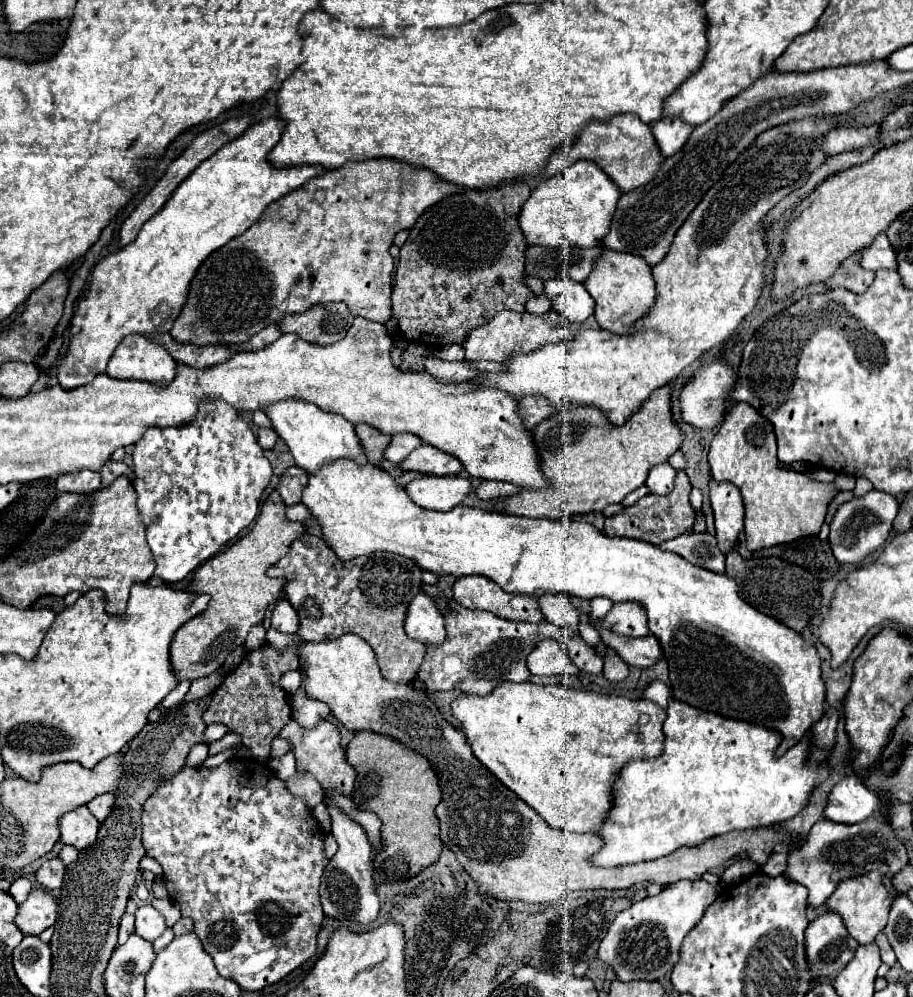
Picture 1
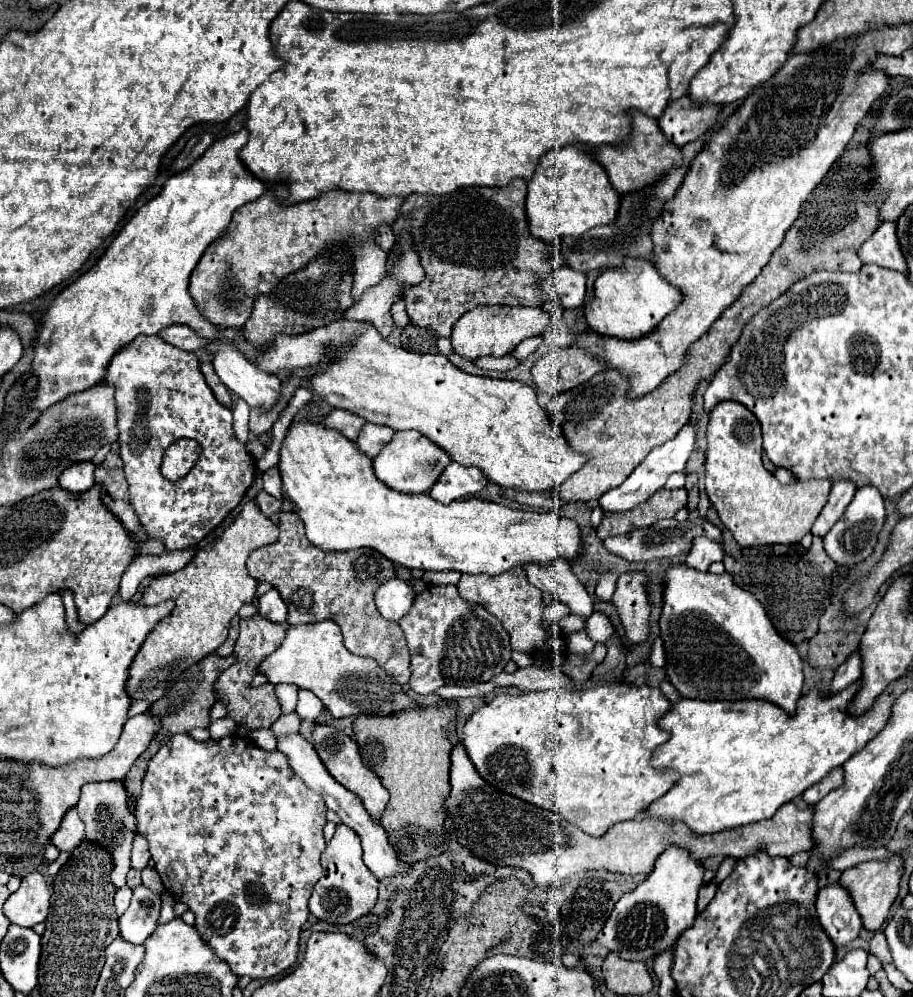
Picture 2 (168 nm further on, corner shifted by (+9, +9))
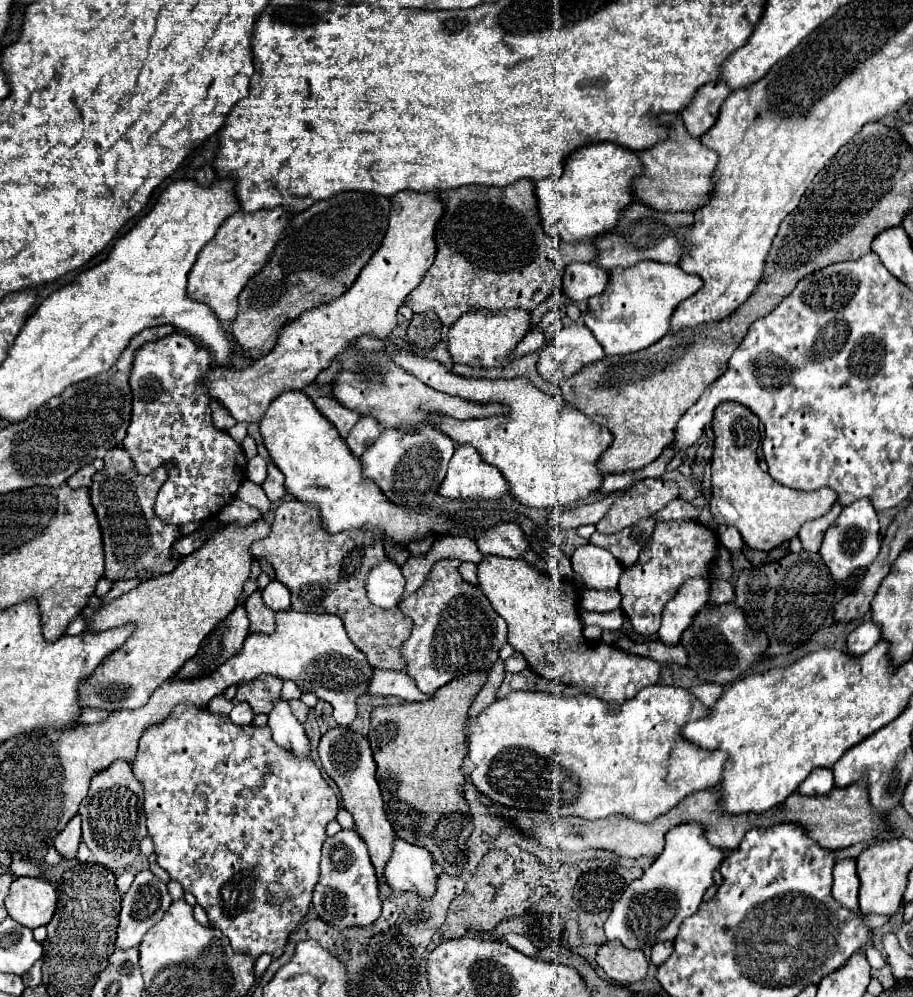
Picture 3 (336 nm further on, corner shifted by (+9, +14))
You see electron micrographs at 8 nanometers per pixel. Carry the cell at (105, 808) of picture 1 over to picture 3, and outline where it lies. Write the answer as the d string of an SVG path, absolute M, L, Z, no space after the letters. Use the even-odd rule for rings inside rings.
M115 760L107 770L91 780L89 796L81 802L83 842L93 852L95 860L111 870L125 870L139 856L139 842L147 836L143 812L143 788L133 776L129 760Z

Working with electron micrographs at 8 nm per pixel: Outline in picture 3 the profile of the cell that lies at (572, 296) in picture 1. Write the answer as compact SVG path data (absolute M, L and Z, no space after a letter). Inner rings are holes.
M569 264L563 276L563 292L573 302L597 296L609 282L609 270L593 264Z

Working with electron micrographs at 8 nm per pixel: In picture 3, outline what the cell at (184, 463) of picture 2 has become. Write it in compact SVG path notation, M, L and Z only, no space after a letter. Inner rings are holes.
M111 448L107 452L105 468L93 476L91 506L97 514L101 536L103 536L103 550L105 550L105 576L111 582L117 580L131 580L143 576L161 576L175 570L181 562L181 556L173 556L173 544L183 538L179 526L167 526L157 520L153 512L153 500L161 484L167 478L165 468L157 468L153 474L139 474L133 468L133 460L125 448Z

